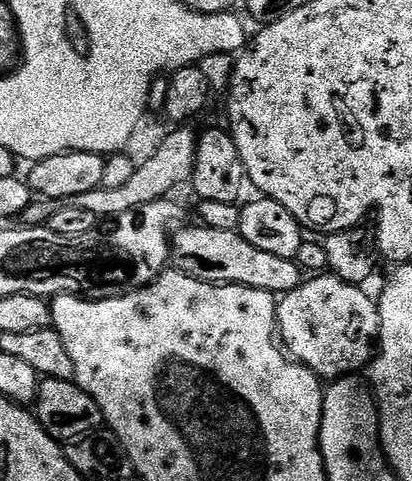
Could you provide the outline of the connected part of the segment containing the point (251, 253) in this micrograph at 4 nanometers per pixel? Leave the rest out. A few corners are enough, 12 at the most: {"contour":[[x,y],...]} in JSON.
{"contour":[[238,230],[174,231],[180,272],[282,296],[304,282],[296,259]]}

